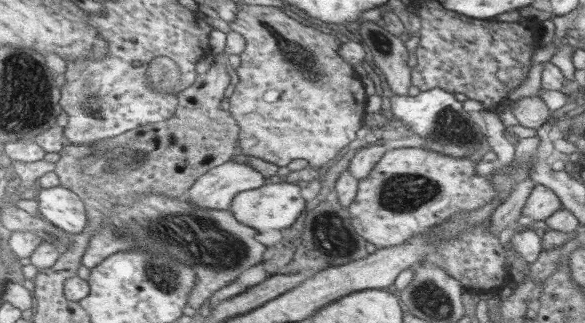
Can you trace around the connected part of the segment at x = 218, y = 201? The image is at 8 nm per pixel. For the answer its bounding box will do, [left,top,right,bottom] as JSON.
[183,161,269,210]

